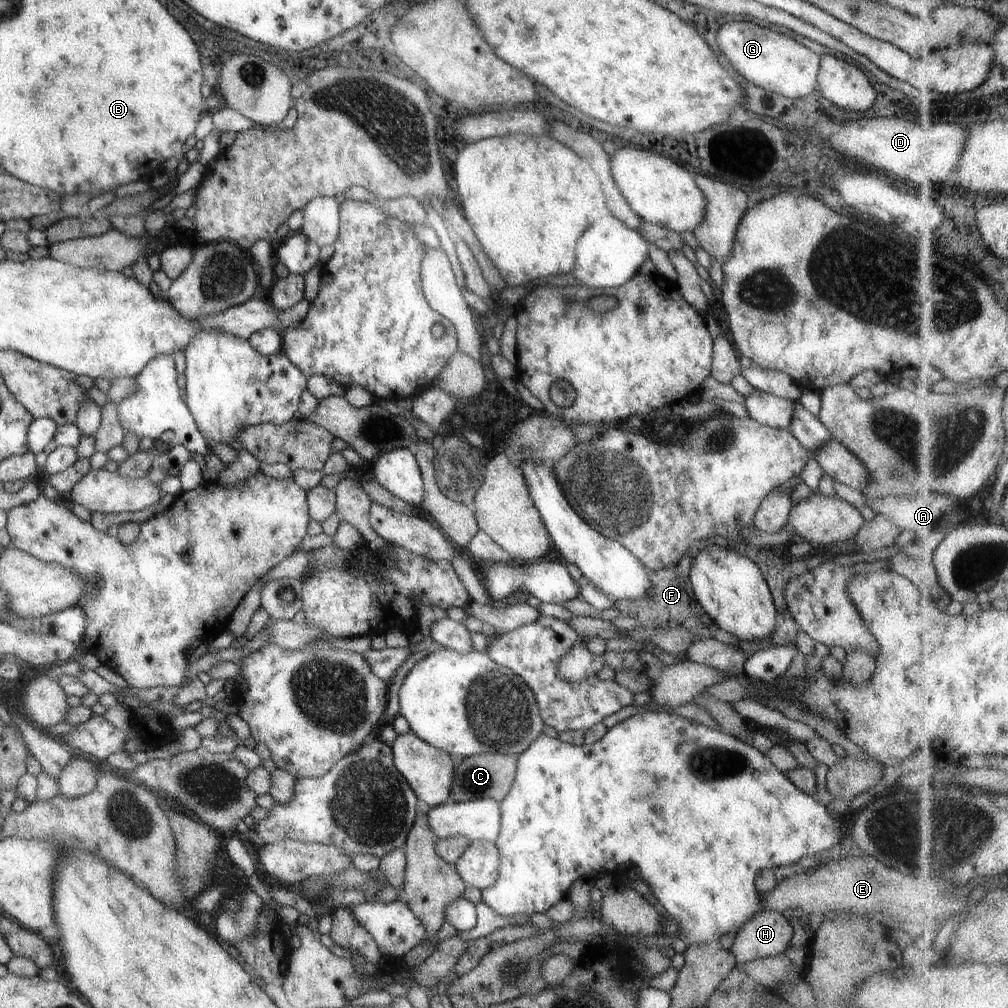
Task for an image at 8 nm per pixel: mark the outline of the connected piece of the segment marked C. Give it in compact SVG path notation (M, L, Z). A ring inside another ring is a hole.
M487 753L462 758L461 763L453 768L453 782L449 788L448 801L441 804L486 798L500 801L513 782L516 766L516 754Z

